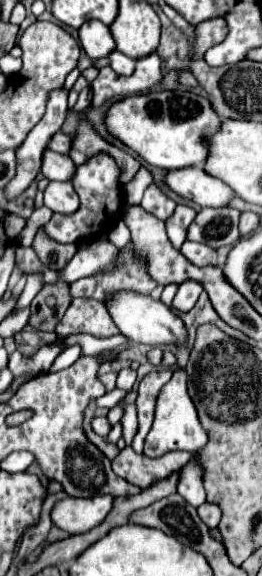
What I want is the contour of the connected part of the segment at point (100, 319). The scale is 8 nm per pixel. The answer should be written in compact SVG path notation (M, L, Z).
M78 297L68 307L62 321L56 325L60 337L88 333L94 337L112 337L119 333L105 305L95 299Z

